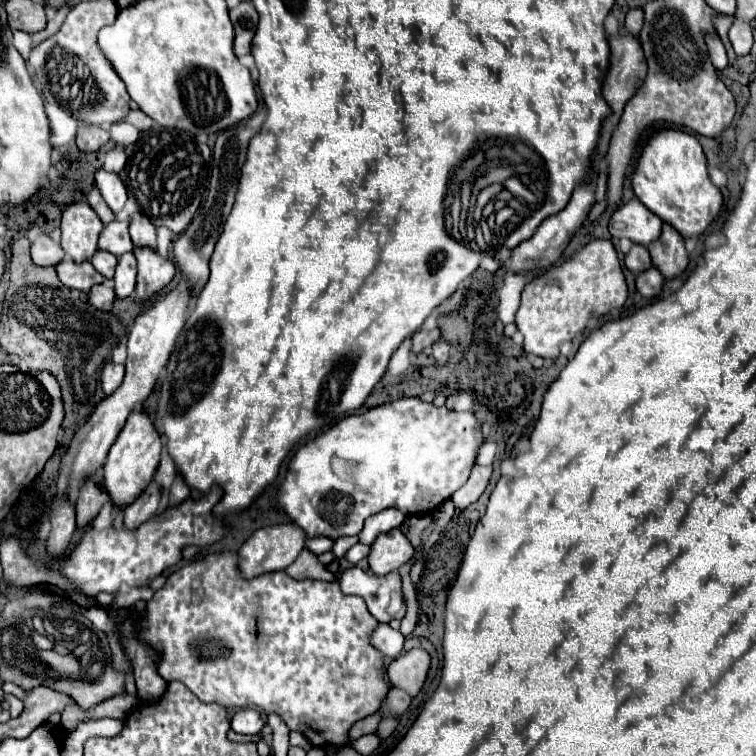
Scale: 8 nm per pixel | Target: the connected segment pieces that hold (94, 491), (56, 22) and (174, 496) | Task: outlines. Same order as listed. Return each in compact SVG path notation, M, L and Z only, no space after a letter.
M94 478L86 480L80 488L80 498L76 502L78 528L86 528L88 524L92 524L92 520L98 516L98 512L102 510L102 506L106 502L108 502L108 494L106 494L104 486Z
M64 6L62 10L58 10L54 16L50 16L50 20L48 20L48 26L42 30L42 32L36 32L36 34L32 34L32 38L34 38L34 44L38 44L38 42L42 42L42 40L46 40L48 36L52 36L60 26L62 26L62 22L64 22L64 18L66 18L66 14L68 14L68 10L70 10L72 6Z
M176 478L170 488L170 508L180 506L186 498L190 498L190 488L186 488L180 478Z

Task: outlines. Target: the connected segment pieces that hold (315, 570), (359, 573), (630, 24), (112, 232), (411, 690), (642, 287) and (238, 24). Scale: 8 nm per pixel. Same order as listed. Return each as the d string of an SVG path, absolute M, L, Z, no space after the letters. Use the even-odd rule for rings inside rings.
M304 550L292 566L286 568L286 572L290 572L292 578L300 580L300 578L318 578L318 580L336 580L336 576L318 560L318 554Z
M352 566L340 576L340 590L350 596L364 598L370 614L378 622L390 622L392 618L402 618L406 612L402 600L402 580L398 572L386 576L376 576Z
M632 8L626 14L626 30L630 34L640 34L640 28L642 28L642 8Z
M120 218L120 220L110 222L100 234L98 248L106 250L110 254L116 254L116 256L132 252L132 240L128 234L128 220Z
M412 648L398 658L394 658L388 668L388 680L394 688L404 690L410 696L416 696L426 680L426 672L430 668L430 656L424 648Z
M650 268L636 278L636 288L644 298L656 298L660 296L664 288L664 276L658 272L658 268Z
M240 2L236 8L230 10L230 20L236 32L234 38L234 52L238 56L238 60L250 68L252 78L258 78L258 70L250 52L250 44L252 44L252 36L256 32L256 24L258 24L258 12L250 2Z

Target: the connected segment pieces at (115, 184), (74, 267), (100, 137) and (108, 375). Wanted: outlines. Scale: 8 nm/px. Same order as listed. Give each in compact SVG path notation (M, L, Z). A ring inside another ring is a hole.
M98 168L94 174L94 182L96 182L96 188L100 190L100 194L104 196L106 204L110 206L110 210L118 214L126 204L126 186L118 178L118 174Z
M62 260L56 264L56 274L66 288L76 288L82 292L88 292L94 284L104 282L104 276L98 274L90 262L76 264L72 260Z
M84 122L78 124L78 136L76 144L82 152L96 152L100 146L104 146L110 140L110 134L106 128L100 126L88 126Z
M108 362L102 370L102 390L106 396L110 396L124 380L124 366Z

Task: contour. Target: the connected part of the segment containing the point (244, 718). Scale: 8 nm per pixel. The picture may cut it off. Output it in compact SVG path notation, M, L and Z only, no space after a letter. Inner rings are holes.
M238 710L232 716L232 730L238 734L258 734L264 724L264 718L254 710Z

